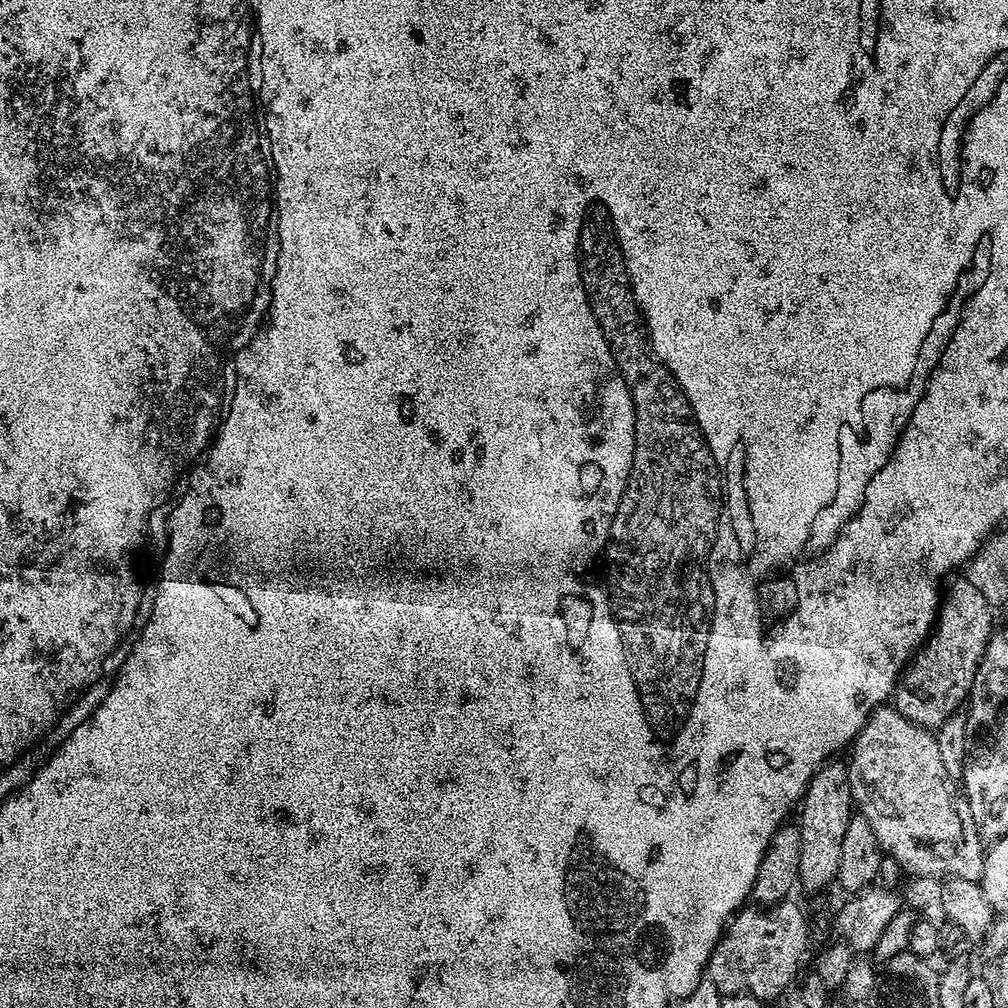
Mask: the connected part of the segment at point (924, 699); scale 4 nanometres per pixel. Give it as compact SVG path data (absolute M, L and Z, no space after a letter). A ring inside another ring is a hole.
M967 578L954 581L949 588L947 585L942 596L938 619L928 639L920 645L919 652L912 657L897 683L894 707L898 714L902 714L902 718L910 718L910 722L923 728L937 730L948 719L957 715L961 711L960 707L963 709L969 703L975 674L978 673L979 663L986 653L988 639L994 631L992 612L994 612L993 604L986 602L986 597Z

